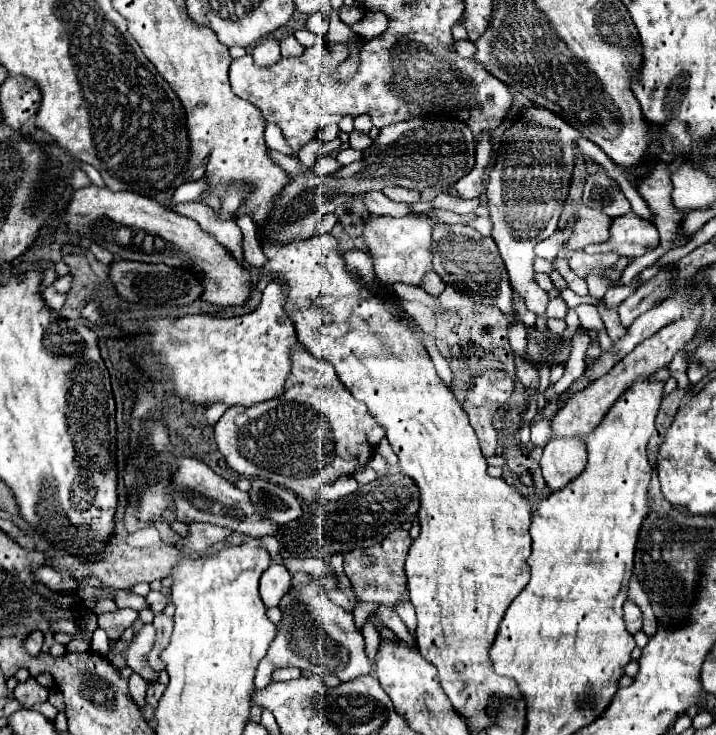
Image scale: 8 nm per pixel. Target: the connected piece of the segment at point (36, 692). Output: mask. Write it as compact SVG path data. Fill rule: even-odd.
M28 678L26 682L18 684L16 690L14 690L14 698L24 706L24 708L32 708L34 704L40 704L40 702L46 702L48 700L48 688L40 686L36 682L36 678Z

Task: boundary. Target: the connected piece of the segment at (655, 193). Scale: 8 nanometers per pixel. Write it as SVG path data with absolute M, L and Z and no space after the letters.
M664 164L654 166L646 178L636 182L636 190L648 202L648 208L654 212L654 224L660 234L660 246L636 258L636 264L642 264L642 268L656 262L670 248L676 248L690 240L680 232L680 222L684 218L684 212L674 208L672 198L670 198L670 186L672 186L670 168Z

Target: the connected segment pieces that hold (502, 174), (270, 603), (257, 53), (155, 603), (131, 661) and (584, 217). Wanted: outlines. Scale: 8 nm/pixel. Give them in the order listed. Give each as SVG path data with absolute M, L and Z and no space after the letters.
M524 106L518 120L504 132L496 162L488 174L486 198L492 218L492 238L510 274L512 290L524 300L526 308L538 316L546 312L548 296L534 282L534 246L550 238L558 228L558 218L572 182L574 158L578 154L576 142L582 134L572 128L562 116L542 106Z
M272 562L260 580L260 598L266 608L276 608L282 596L292 588L292 576L284 564Z
M264 38L260 40L254 48L252 48L252 58L254 64L258 64L260 68L268 68L270 64L276 64L282 56L280 56L280 46L276 40L272 38Z
M150 592L150 594L146 596L146 600L148 600L152 612L162 612L164 606L168 604L168 598L166 598L162 592Z
M146 624L142 632L136 636L136 640L130 644L130 648L126 650L128 666L150 684L158 684L158 674L152 672L152 668L148 666L148 654L150 654L150 648L154 646L154 638L156 638L154 626Z
M582 206L576 216L578 218L574 230L566 240L566 246L570 250L582 250L588 244L600 244L602 240L610 238L610 224L612 224L610 216L586 206Z

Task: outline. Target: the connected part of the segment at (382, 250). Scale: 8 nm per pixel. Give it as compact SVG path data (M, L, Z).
M378 216L370 220L364 230L364 240L372 252L372 262L378 278L384 284L406 282L420 286L422 276L428 270L432 270L432 254L430 254L432 230L434 230L434 222L420 220L414 216L406 216L406 218Z

